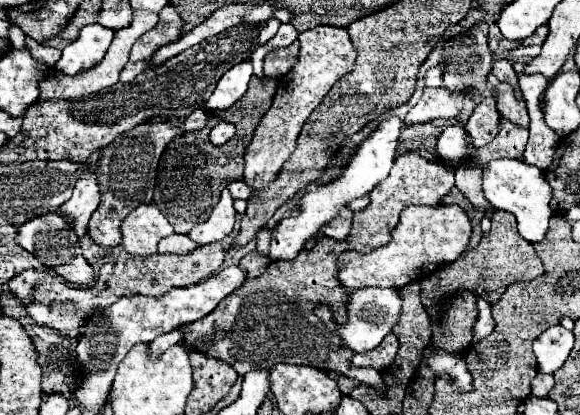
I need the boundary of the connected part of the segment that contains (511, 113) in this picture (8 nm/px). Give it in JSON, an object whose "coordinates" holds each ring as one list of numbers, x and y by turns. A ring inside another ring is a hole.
{"coordinates":[[500,83,496,87,496,103,498,103,498,111,502,117,506,117,508,121,512,121,516,127,528,127,530,119,526,113,526,103,524,99,518,99,514,95,514,87,508,83]]}

